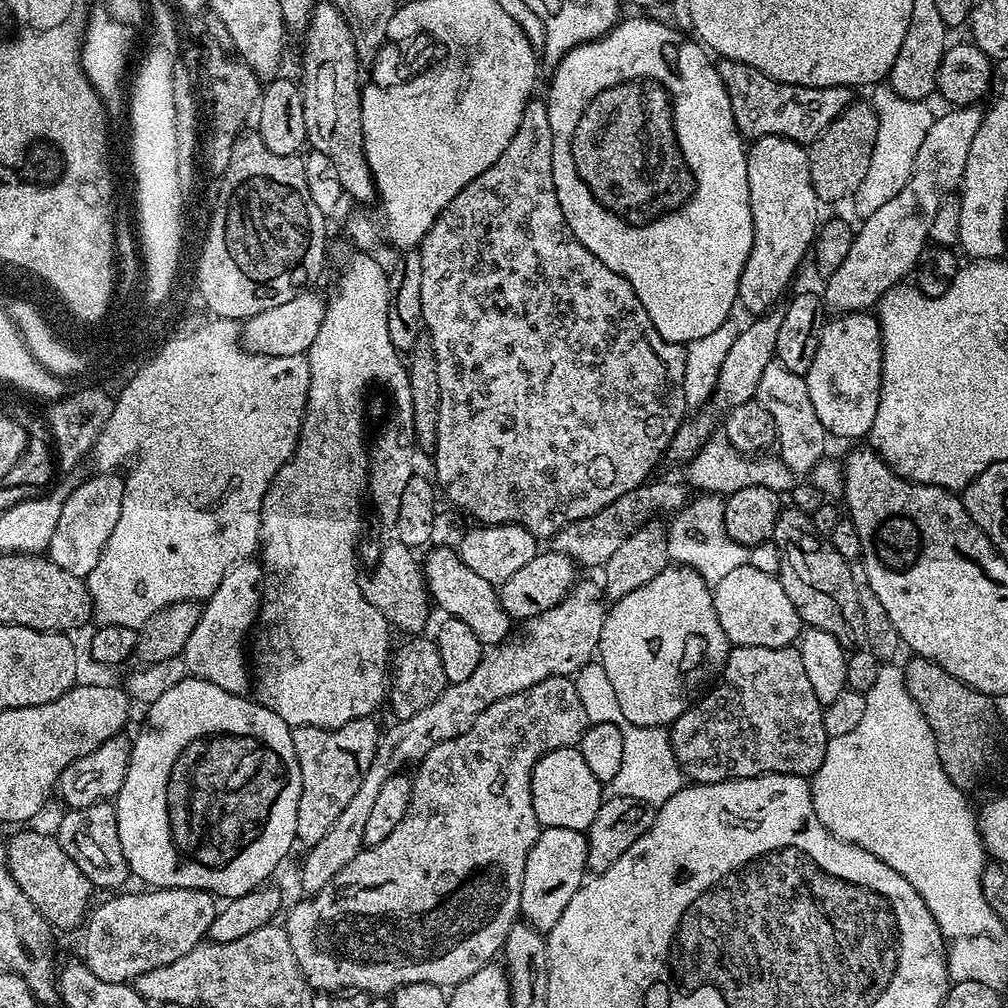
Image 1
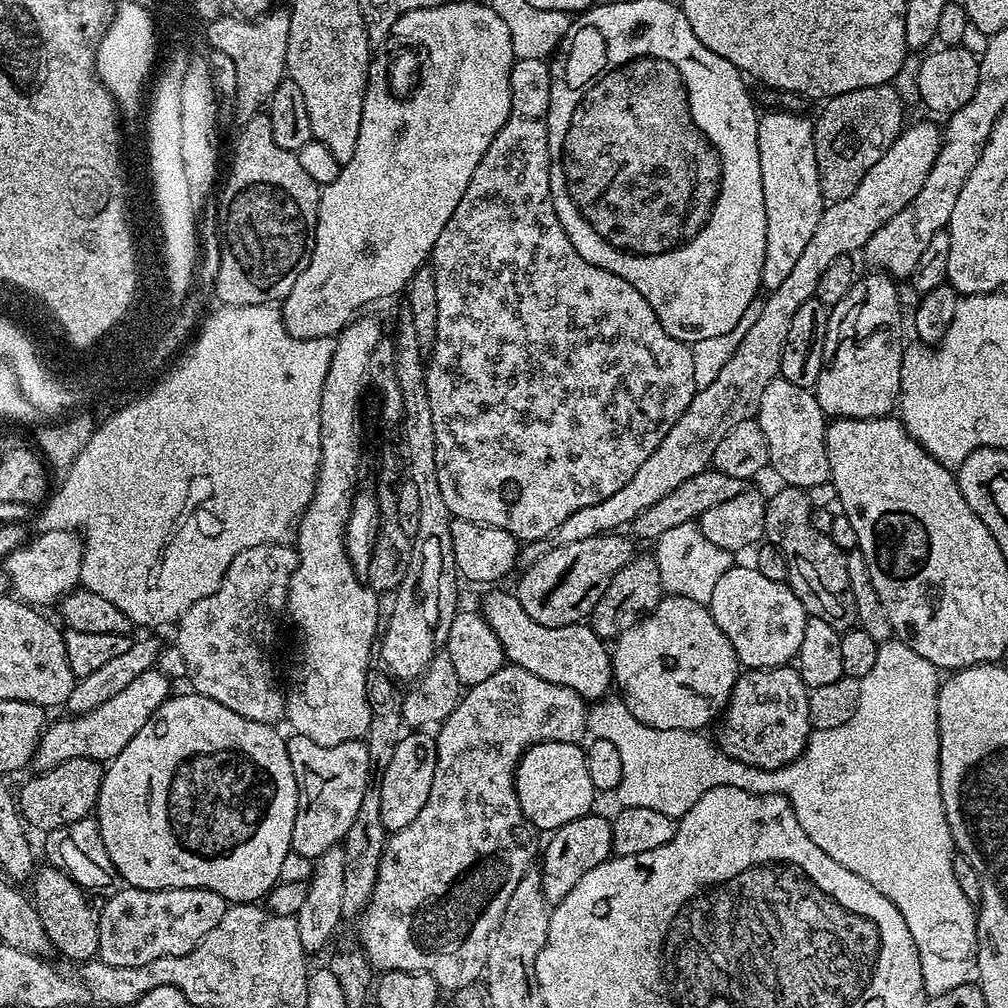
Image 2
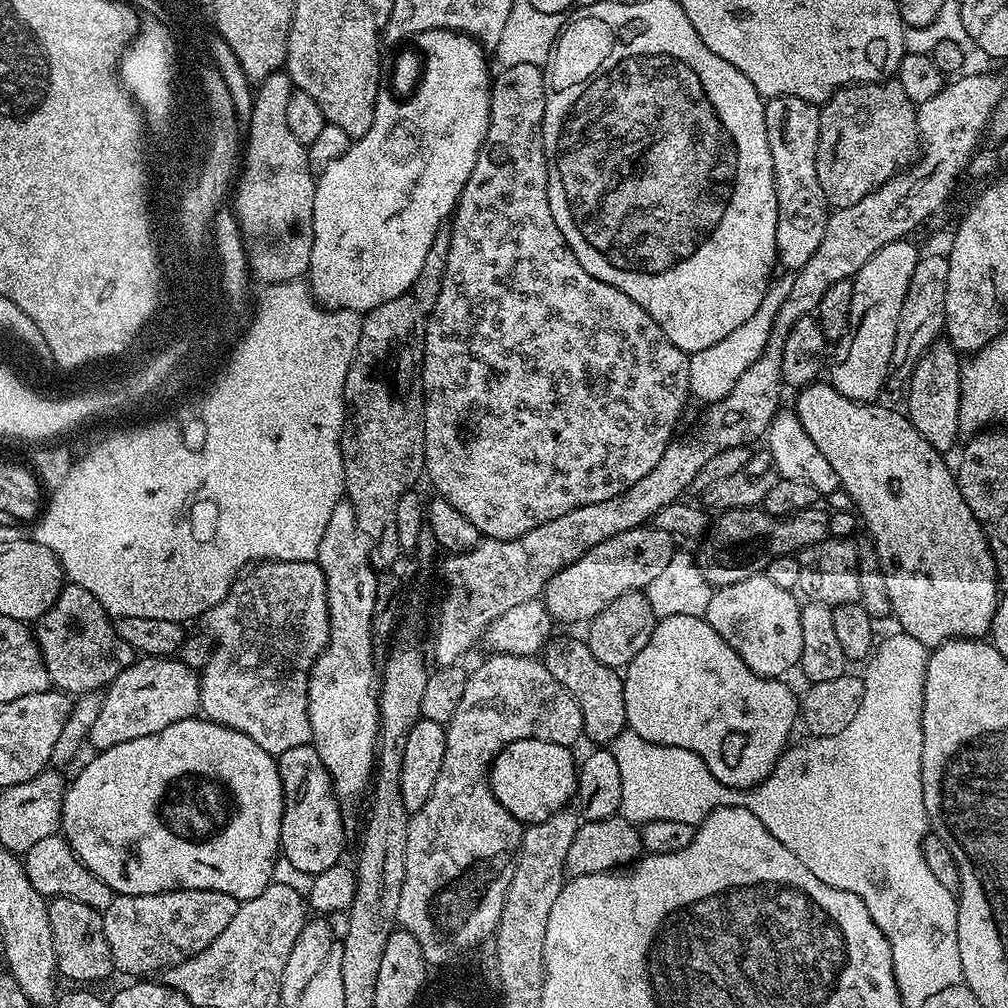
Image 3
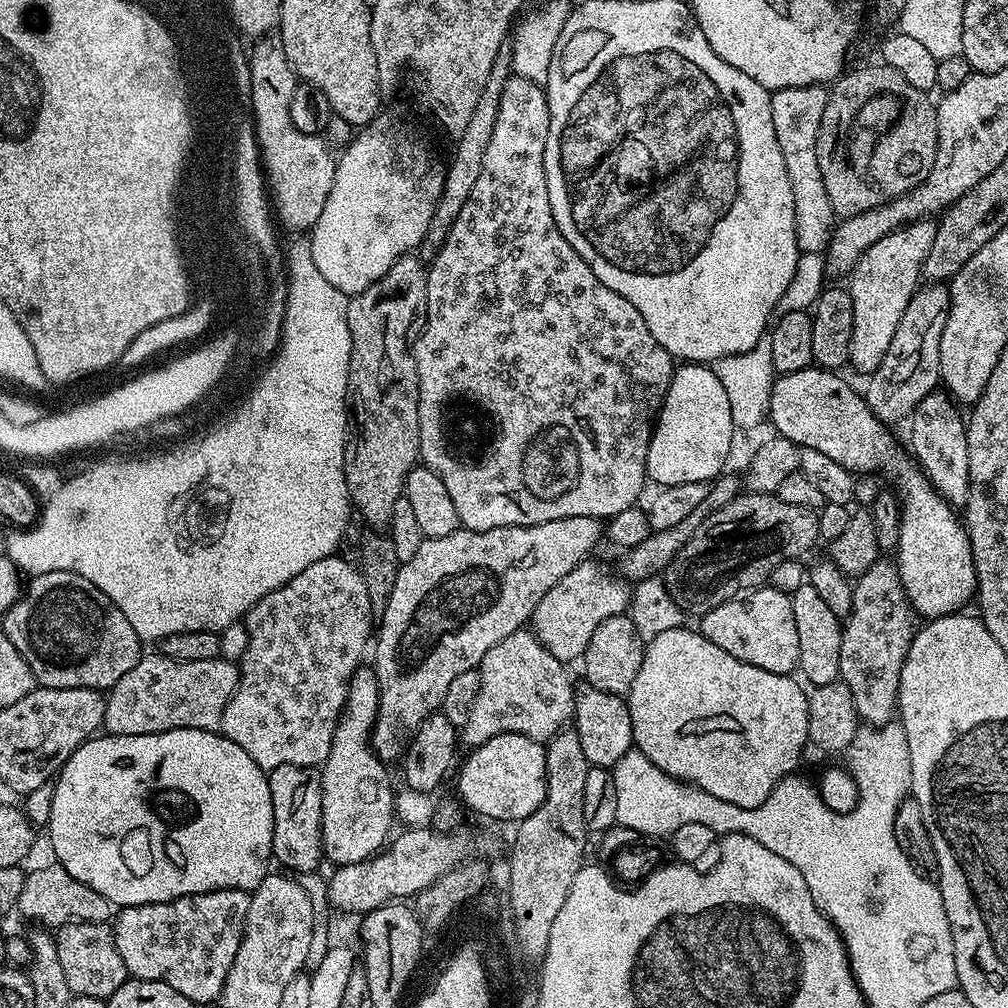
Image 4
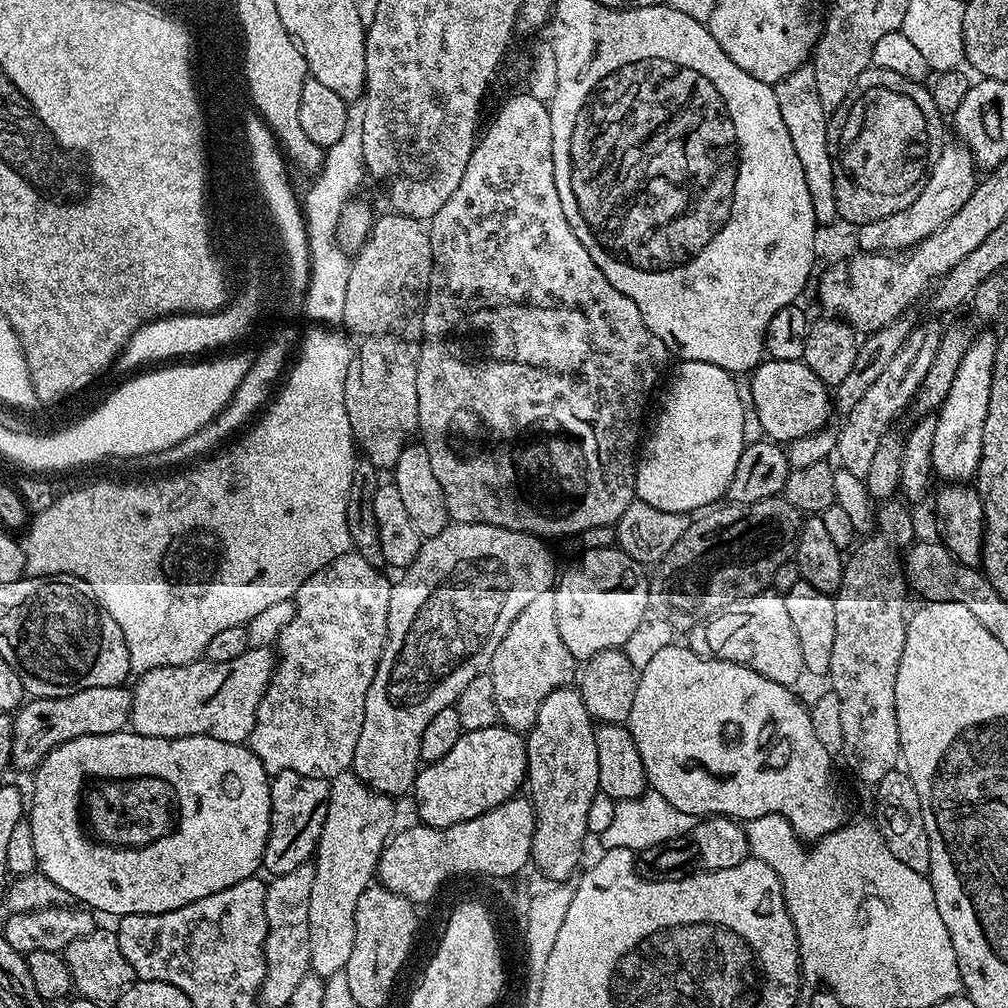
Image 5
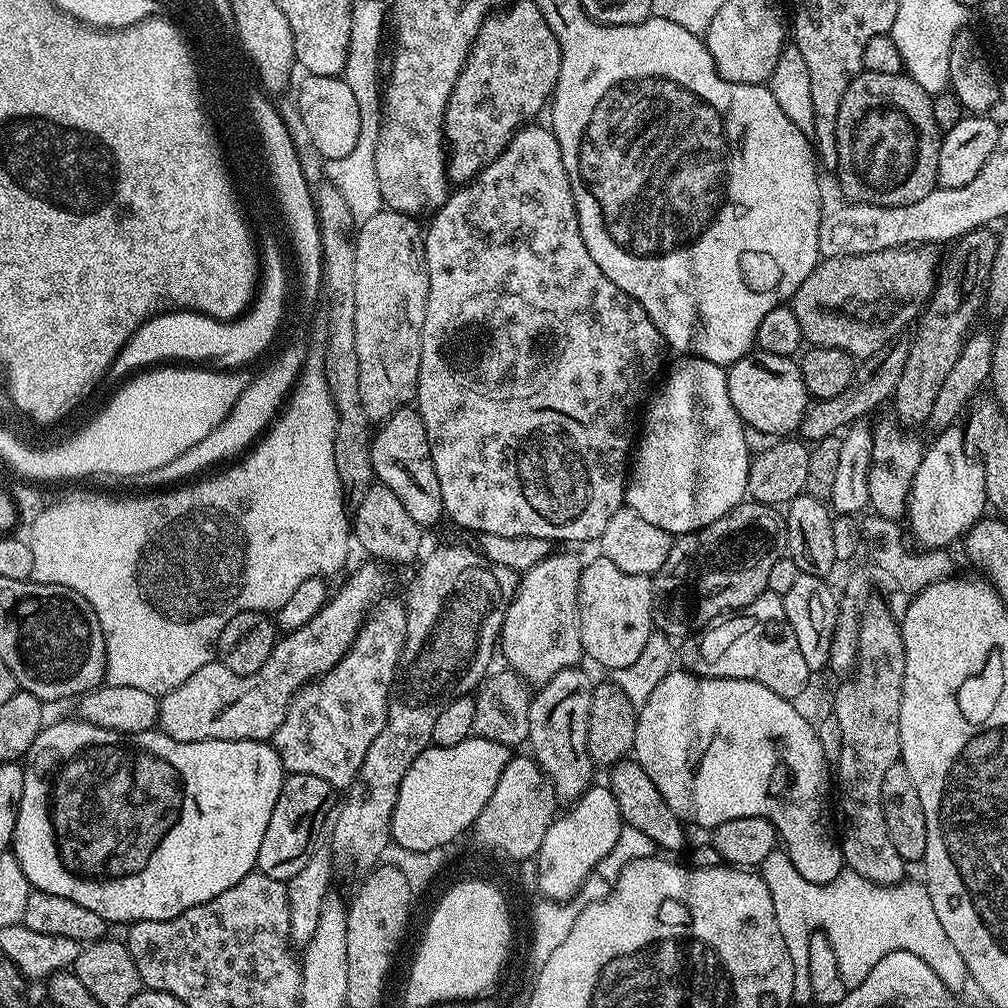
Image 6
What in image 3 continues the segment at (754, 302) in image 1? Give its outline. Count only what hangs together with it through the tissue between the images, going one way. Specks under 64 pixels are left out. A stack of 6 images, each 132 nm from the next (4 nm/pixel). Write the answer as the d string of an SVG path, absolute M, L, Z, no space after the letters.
M773 96L765 103L764 117L770 158L774 158L774 182L778 194L776 258L781 269L798 270L806 266L814 250L818 250L818 242L822 242L830 215L822 186L818 186L816 169L820 108L802 98Z

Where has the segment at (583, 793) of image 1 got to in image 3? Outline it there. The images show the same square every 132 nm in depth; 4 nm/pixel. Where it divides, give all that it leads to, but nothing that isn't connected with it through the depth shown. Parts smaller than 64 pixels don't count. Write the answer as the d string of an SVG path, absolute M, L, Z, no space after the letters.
M519 740L510 742L496 756L488 773L488 785L494 798L521 824L546 822L546 818L565 811L573 803L578 760L568 748L571 747L567 743L555 740Z

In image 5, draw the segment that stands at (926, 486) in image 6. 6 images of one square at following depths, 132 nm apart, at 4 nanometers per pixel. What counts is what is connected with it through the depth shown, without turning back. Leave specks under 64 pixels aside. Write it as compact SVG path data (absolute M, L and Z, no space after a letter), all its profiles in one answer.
M994 331L984 332L981 336L973 335L968 342L968 348L965 350L962 362L958 362L958 374L954 374L954 384L950 386L950 392L946 394L946 400L942 402L938 413L938 419L936 421L936 429L934 430L934 446L932 447L932 466L935 473L943 477L942 480L946 482L968 482L975 477L978 470L978 462L982 458L982 426L986 422L986 410L990 406L990 382L992 381L992 375L994 374L994 358L996 357L996 342L998 336Z

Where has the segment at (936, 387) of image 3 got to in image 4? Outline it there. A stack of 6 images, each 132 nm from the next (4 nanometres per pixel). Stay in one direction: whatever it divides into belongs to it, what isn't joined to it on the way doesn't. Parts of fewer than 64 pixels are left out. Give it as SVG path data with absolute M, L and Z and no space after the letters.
M935 390L926 394L912 411L912 452L915 463L928 477L934 490L946 503L963 506L970 494L970 454L968 453L968 434L962 412L947 391Z

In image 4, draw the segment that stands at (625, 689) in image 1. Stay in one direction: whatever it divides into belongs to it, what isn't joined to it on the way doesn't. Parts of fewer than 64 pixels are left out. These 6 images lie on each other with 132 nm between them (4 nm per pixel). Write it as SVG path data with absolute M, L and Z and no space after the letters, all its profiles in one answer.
M695 627L665 630L658 638L647 641L638 678L634 678L626 694L632 742L635 751L650 758L658 770L676 780L706 790L706 794L714 794L722 802L753 808L764 804L774 786L799 769L796 767L804 756L804 747L810 744L808 695L805 685L795 675L770 674L770 670L758 670L758 666L738 662L734 654L726 654L726 650L714 646Z

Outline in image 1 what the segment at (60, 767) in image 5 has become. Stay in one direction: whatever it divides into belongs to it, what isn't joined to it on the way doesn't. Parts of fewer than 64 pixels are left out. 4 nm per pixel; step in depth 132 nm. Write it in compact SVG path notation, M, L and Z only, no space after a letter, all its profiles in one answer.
M187 675L178 686L166 690L158 702L147 705L148 717L144 720L144 729L132 740L130 766L126 778L120 787L120 793L114 797L116 817L118 818L118 842L122 844L122 854L128 863L128 871L141 880L141 885L157 888L197 888L211 892L217 898L231 898L253 892L261 887L264 880L288 856L292 844L297 843L296 823L298 822L298 798L302 790L302 778L298 758L294 754L292 729L274 710L270 710L259 700L247 695L230 694L214 682L199 680L197 676Z

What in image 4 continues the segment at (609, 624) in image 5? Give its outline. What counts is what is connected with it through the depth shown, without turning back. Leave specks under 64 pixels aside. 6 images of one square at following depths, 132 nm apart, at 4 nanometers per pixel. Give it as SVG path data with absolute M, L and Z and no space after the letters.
M589 558L546 590L542 602L538 602L532 612L530 628L554 658L565 662L579 661L594 630L598 630L606 618L622 616L629 611L632 588L624 576L613 572L606 565L599 564L596 558Z

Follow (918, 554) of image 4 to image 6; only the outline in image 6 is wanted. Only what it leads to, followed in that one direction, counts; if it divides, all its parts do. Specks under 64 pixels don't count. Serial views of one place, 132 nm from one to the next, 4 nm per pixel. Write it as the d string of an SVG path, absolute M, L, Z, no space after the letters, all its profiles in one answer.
M753 350L727 365L726 371L730 402L734 402L734 410L749 429L757 428L772 436L768 438L780 438L799 429L810 397L795 359Z

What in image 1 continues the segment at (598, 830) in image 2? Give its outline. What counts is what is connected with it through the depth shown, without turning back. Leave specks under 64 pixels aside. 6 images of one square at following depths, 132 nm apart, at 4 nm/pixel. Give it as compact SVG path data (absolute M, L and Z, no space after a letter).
M562 826L543 829L540 837L526 858L526 874L522 874L522 898L520 916L523 923L547 934L562 918L562 910L570 903L570 898L586 883L588 872L588 838L578 830L566 830Z

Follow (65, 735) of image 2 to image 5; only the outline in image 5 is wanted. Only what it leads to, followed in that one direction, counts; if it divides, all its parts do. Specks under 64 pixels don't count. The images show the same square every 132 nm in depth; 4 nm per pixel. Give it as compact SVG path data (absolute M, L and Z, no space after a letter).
M250 648L230 662L214 662L201 658L192 664L162 666L139 673L136 685L131 685L132 713L128 719L131 731L150 738L186 738L209 736L218 742L244 744L256 725L258 706L266 694L272 674L276 670L277 657L272 648Z

